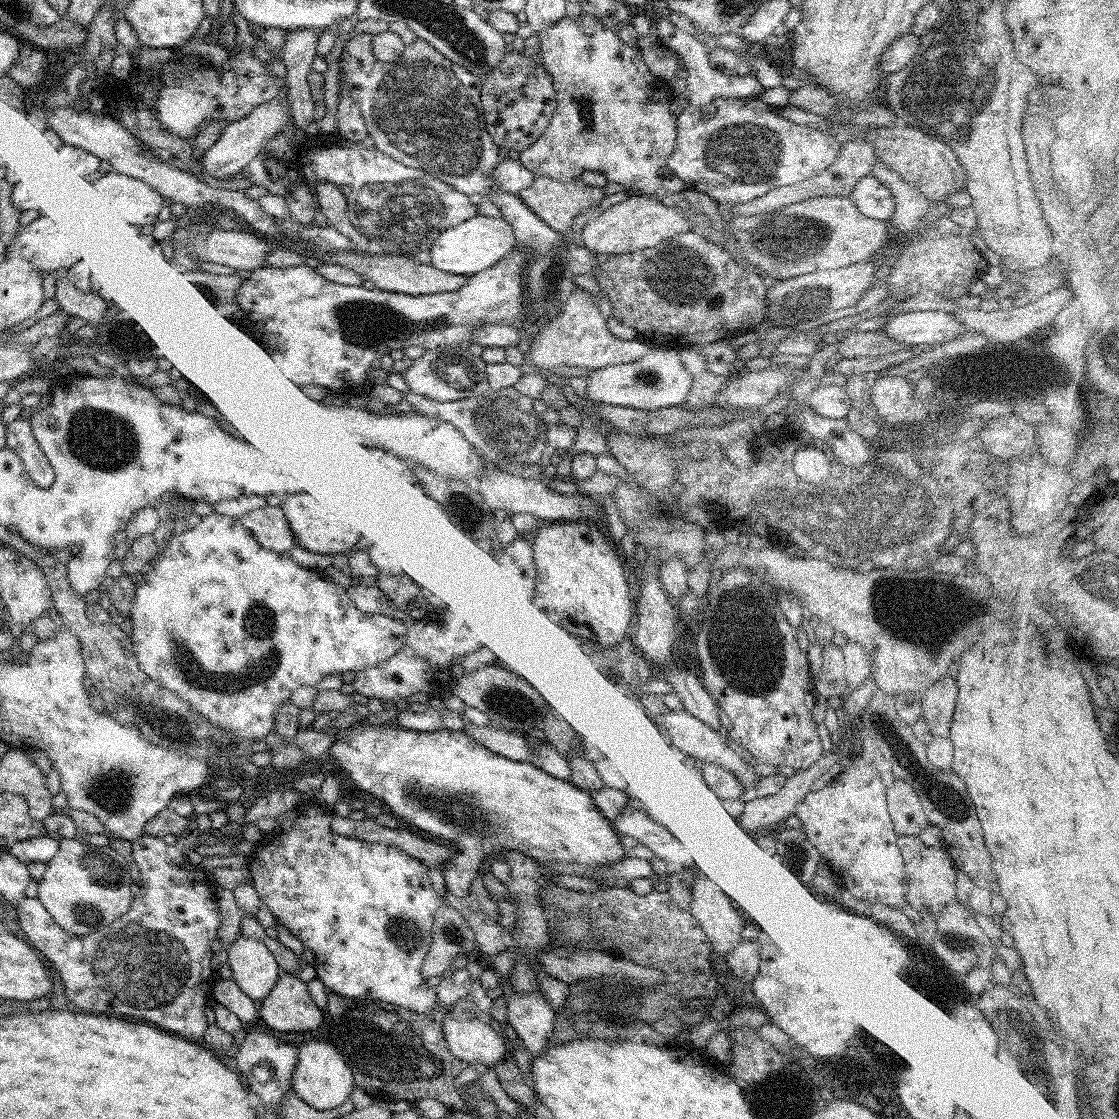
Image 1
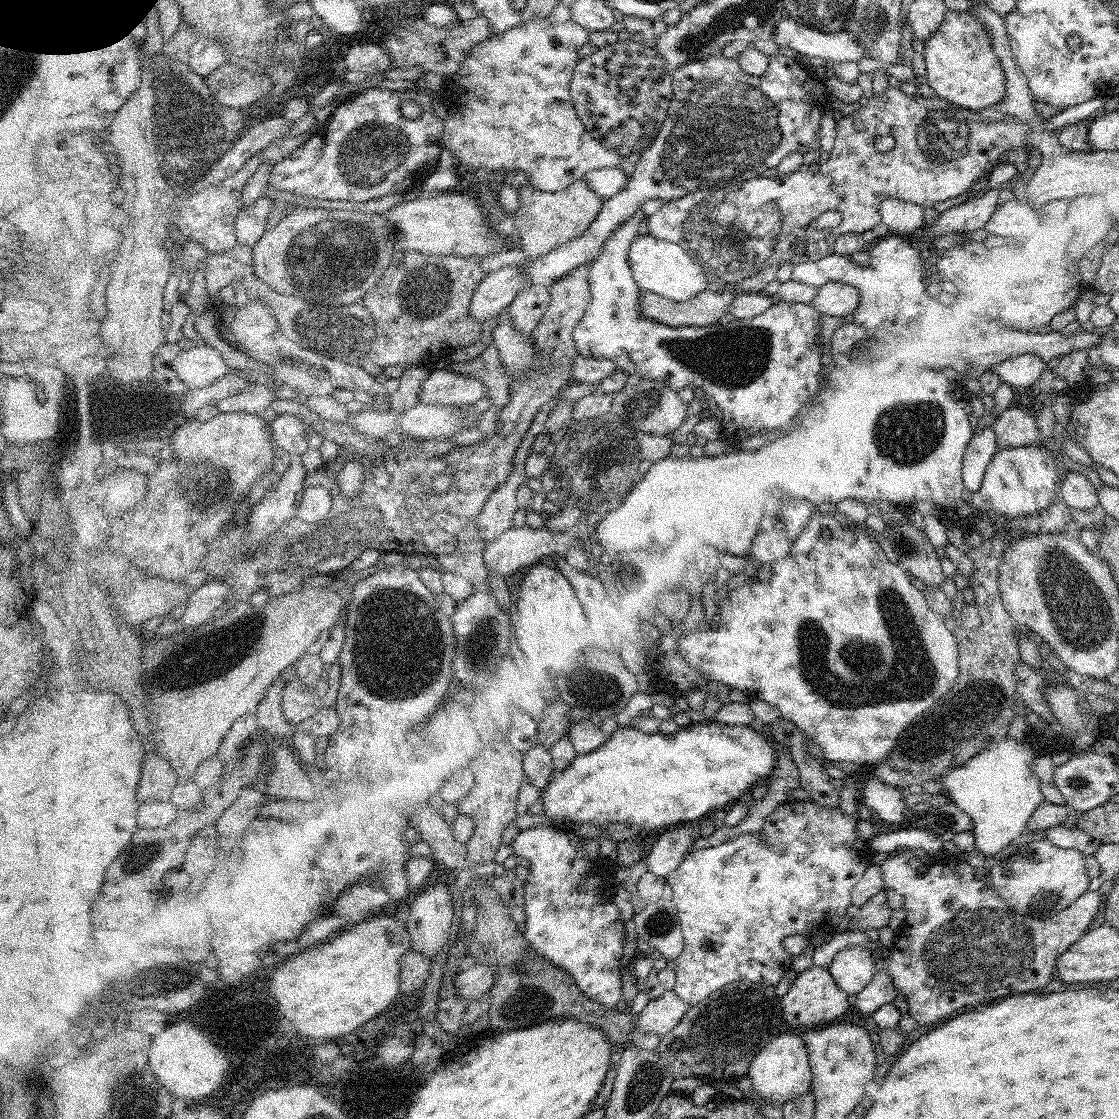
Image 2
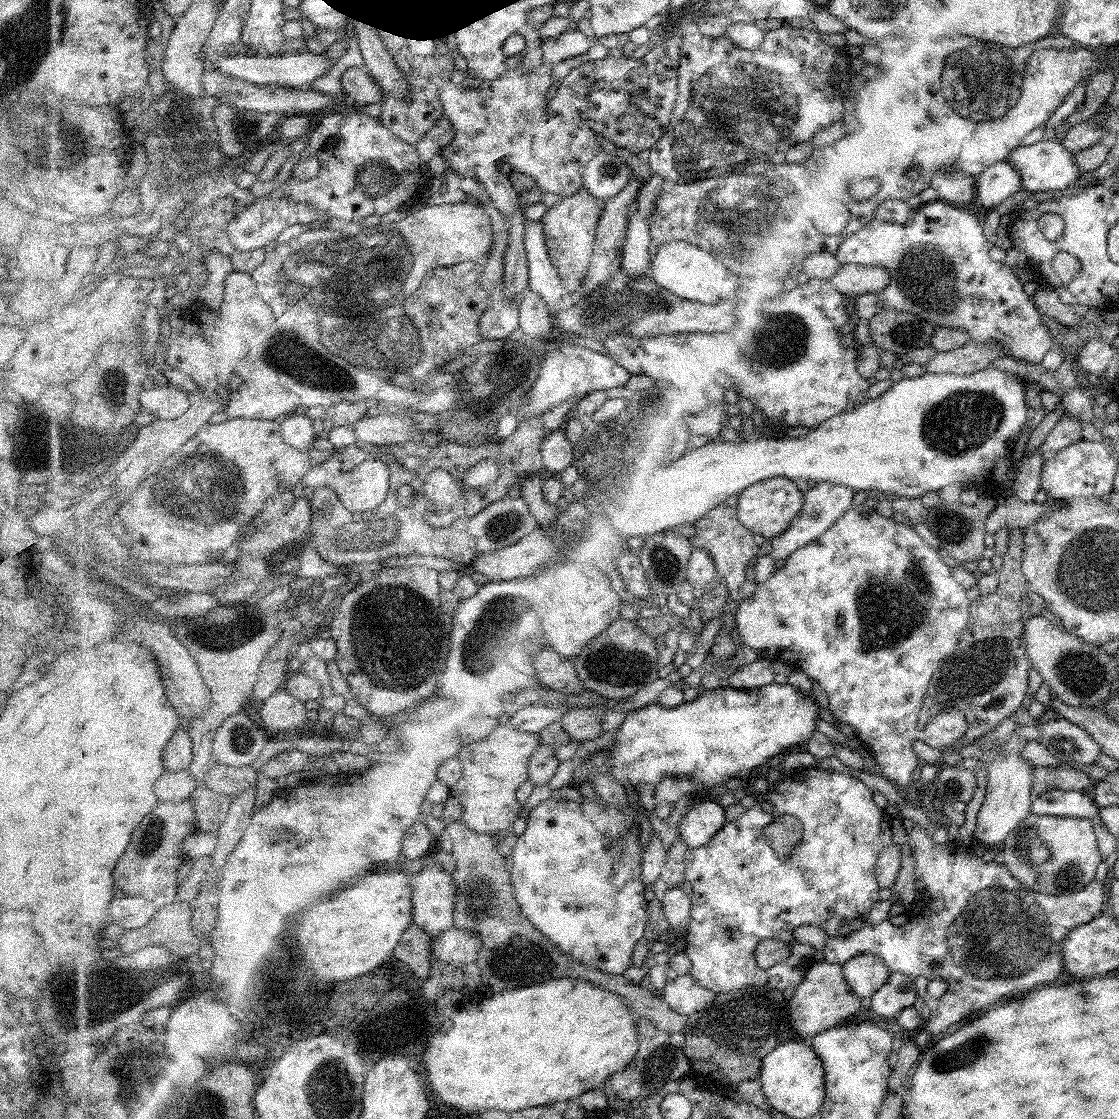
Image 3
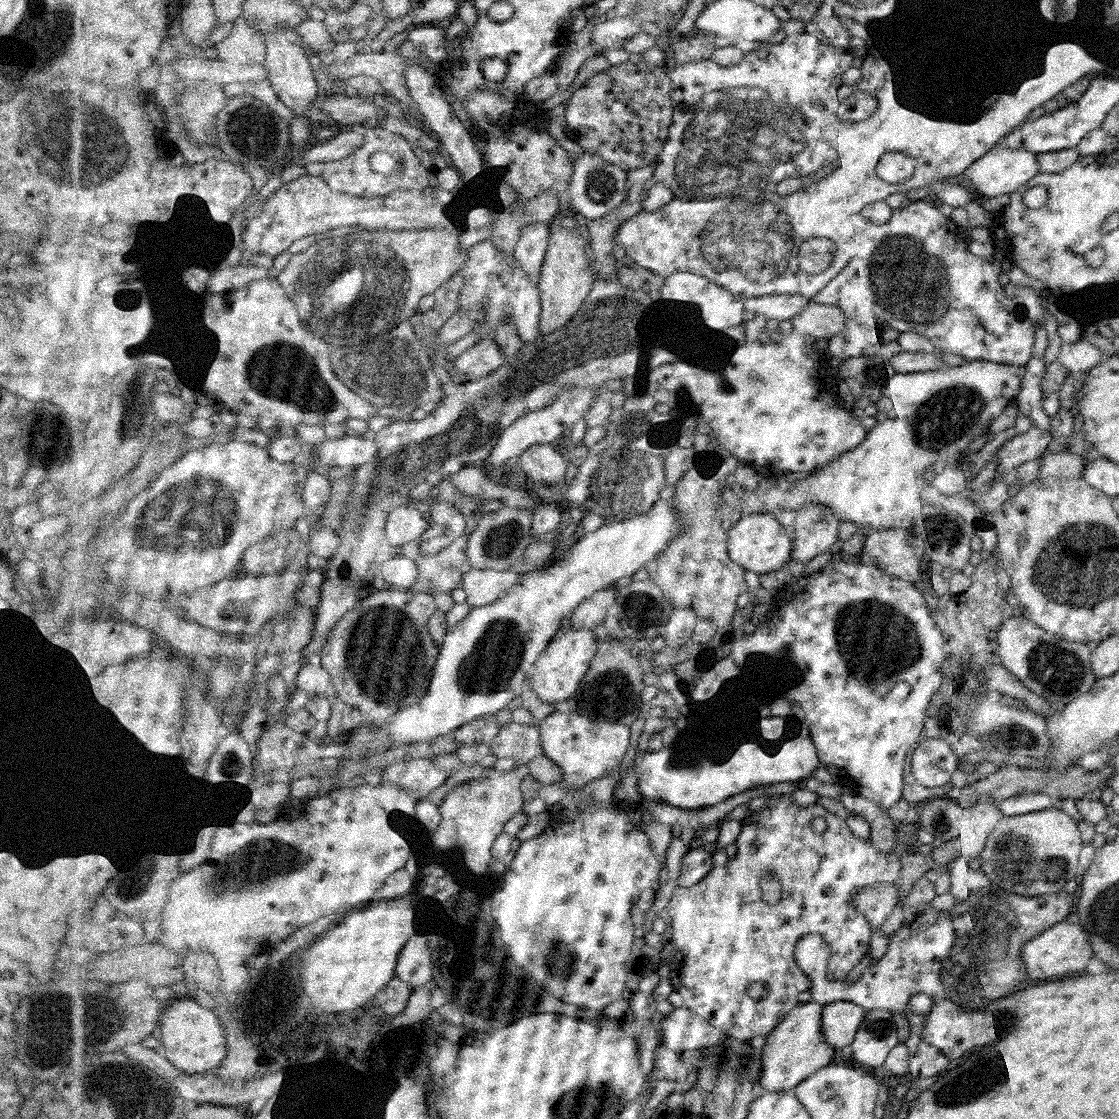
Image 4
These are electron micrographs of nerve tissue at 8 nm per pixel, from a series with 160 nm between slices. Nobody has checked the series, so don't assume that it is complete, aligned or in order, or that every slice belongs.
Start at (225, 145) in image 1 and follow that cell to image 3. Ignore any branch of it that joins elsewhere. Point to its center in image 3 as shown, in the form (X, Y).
(953, 187)

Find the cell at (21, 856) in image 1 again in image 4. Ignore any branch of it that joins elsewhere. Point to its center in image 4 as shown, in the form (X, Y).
(1016, 806)

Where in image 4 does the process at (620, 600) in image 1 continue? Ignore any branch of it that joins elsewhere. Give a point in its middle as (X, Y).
(559, 671)

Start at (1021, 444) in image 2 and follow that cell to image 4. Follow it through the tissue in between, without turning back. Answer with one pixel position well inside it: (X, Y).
(1021, 448)

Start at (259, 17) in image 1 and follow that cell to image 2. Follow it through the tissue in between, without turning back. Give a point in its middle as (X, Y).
(842, 48)

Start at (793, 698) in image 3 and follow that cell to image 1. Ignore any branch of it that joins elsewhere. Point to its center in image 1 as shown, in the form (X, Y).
(444, 784)

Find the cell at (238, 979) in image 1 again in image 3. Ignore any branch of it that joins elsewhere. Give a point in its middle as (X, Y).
(865, 975)

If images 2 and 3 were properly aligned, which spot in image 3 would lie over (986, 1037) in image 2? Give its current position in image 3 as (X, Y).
(1009, 1029)

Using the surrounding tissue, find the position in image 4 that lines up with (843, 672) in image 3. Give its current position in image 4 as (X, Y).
(827, 710)

